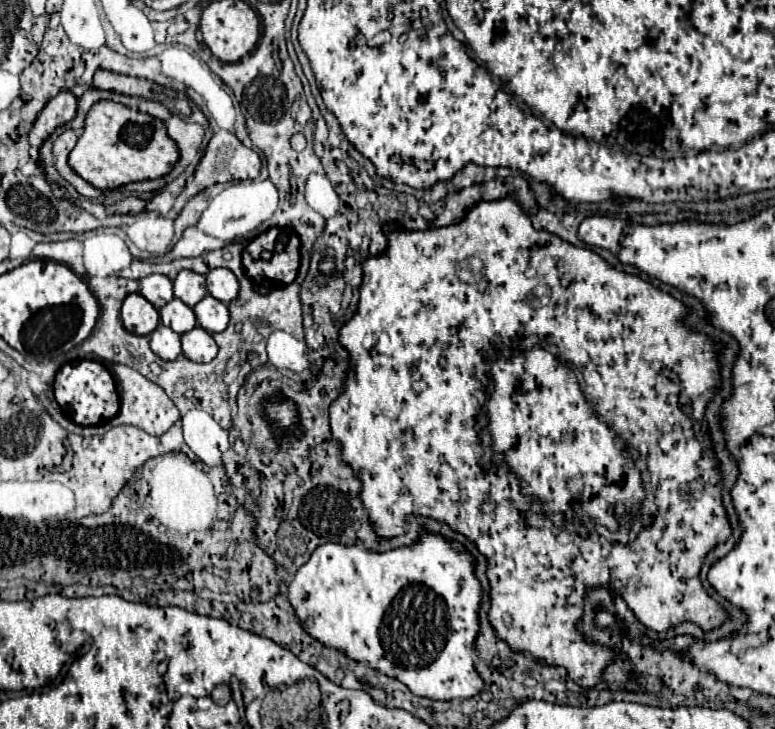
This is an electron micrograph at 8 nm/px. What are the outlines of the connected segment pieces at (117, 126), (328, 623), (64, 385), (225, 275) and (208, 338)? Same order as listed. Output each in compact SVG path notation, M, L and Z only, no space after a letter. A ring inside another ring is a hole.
M109 100L93 104L85 118L83 134L69 154L69 166L99 190L115 190L129 182L161 178L173 170L177 160L179 148L169 138L163 120Z
M423 532L411 546L399 546L389 552L365 550L359 538L349 546L327 542L317 546L309 562L293 576L289 600L301 626L313 638L401 680L413 694L433 700L471 698L485 686L475 668L475 640L479 636L483 590L473 564L475 556L461 542L431 532Z
M81 360L65 364L55 378L55 400L61 406L61 412L81 424L81 426L99 426L109 422L119 410L119 394L111 372L95 360Z
M215 268L207 274L209 294L225 304L229 304L239 294L239 282L229 268Z
M195 326L193 330L185 332L181 336L181 342L183 354L193 362L211 362L217 356L217 344L213 336L201 326Z

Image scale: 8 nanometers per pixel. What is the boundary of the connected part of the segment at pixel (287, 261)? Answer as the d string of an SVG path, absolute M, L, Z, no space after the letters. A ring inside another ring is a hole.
M277 226L269 228L269 230L261 232L255 240L251 240L251 244L243 250L245 272L247 272L247 276L251 280L255 280L257 284L263 284L267 288L287 286L287 284L291 284L297 278L297 272L299 272L299 260L301 260L299 248L301 248L301 240L297 238L295 230L291 230L291 228L277 228ZM263 250L271 250L273 252L273 258L269 262L261 260L259 254Z

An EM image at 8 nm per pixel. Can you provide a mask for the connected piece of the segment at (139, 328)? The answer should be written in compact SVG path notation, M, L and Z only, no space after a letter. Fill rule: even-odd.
M139 292L129 294L125 298L121 308L121 318L125 328L139 336L149 336L159 324L157 308L151 302L147 302Z

